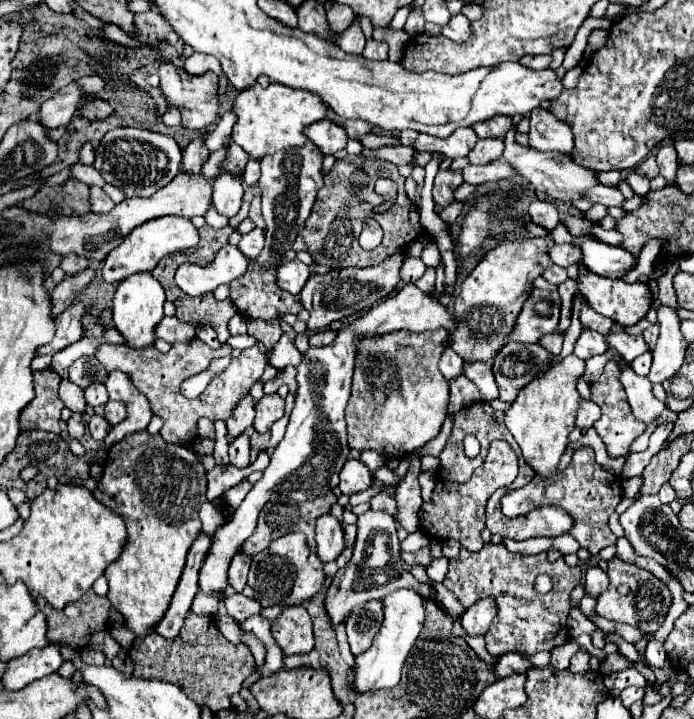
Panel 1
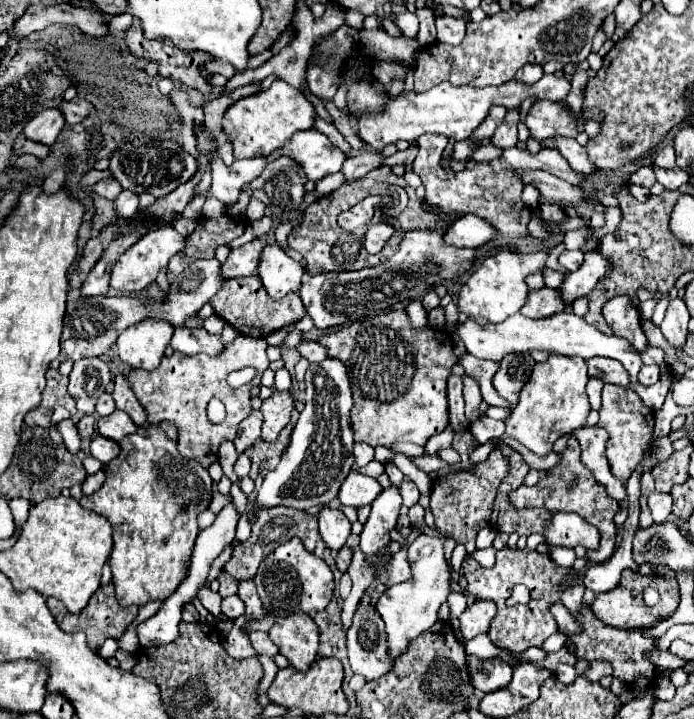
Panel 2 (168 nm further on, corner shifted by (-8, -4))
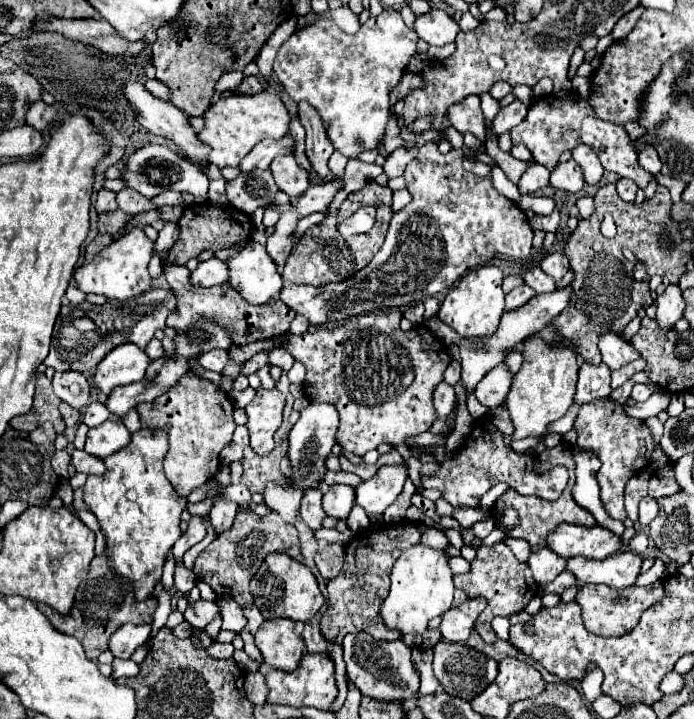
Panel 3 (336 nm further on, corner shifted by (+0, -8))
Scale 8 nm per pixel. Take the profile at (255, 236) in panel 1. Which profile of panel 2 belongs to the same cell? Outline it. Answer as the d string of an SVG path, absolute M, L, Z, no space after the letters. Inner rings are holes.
M254 239L238 249L232 249L228 259L220 265L220 275L224 279L232 279L232 277L246 277L246 275L254 275L256 267L258 267L258 257L262 251L262 243L260 239Z

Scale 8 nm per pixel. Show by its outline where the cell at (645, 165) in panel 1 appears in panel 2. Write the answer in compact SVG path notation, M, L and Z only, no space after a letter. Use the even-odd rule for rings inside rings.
M640 167L636 169L630 177L628 177L628 183L632 185L642 185L642 187L652 187L656 181L654 181L654 171L650 167Z

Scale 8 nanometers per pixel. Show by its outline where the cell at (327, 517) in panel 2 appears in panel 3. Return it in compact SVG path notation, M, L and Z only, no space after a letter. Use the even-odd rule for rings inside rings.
M308 489L302 497L302 507L300 507L300 517L304 523L312 529L318 531L322 529L322 521L326 517L322 509L322 489Z

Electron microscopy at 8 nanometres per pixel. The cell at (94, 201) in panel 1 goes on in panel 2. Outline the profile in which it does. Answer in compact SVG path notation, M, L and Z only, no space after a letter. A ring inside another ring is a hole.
M122 191L120 195L118 195L118 199L114 201L114 205L116 205L116 209L118 209L118 215L124 219L128 219L128 217L132 217L136 211L138 211L138 195L136 193L132 193L132 191Z

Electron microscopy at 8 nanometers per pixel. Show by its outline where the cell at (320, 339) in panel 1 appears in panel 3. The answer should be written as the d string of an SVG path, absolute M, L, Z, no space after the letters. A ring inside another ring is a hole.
M272 349L270 365L278 365L282 371L288 371L294 365L294 357L290 353L286 353L284 349Z

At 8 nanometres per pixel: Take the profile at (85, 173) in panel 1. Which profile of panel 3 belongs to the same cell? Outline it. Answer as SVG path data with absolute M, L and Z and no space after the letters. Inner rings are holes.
M100 189L94 207L96 207L98 213L116 211L116 209L118 209L118 205L116 205L116 193L112 193L112 191L108 191L108 189Z

